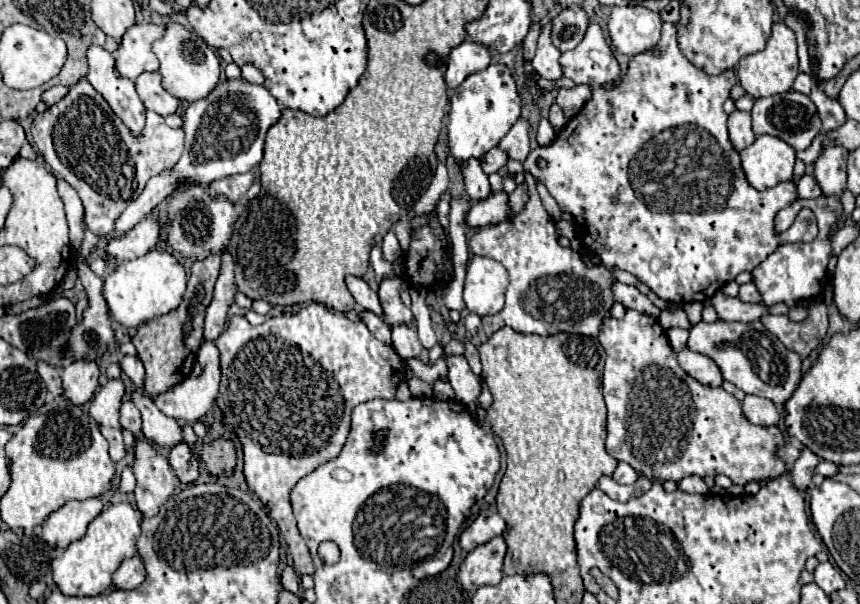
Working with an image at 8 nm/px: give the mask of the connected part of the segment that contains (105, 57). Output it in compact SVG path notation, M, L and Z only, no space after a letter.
M101 46L87 48L91 86L109 102L115 116L123 120L133 136L139 136L145 126L145 106L135 92L135 84L115 74L115 56Z

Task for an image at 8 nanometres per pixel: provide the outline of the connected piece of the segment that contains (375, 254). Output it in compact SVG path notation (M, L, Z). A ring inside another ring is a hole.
M375 244L375 246L371 248L371 266L373 266L375 274L377 274L377 282L381 282L385 276L395 276L391 262L383 260L381 246L379 246L379 244Z

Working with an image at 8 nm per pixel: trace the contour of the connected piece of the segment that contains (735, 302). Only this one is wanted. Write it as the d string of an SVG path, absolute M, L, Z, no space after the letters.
M715 292L715 296L703 304L713 306L719 314L719 320L725 320L725 322L753 322L753 320L759 320L763 314L787 314L789 312L787 304L775 304L771 308L763 304L745 304L739 298L725 296L723 292Z

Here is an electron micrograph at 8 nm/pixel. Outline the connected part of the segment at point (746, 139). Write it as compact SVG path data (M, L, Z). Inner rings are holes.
M739 110L731 112L727 128L729 128L729 140L737 152L747 148L755 140L755 134L751 130L751 114L749 112L739 112Z

